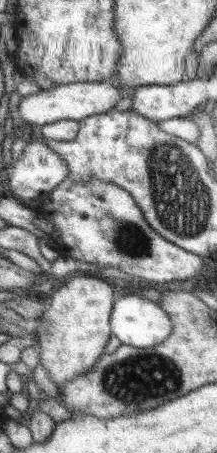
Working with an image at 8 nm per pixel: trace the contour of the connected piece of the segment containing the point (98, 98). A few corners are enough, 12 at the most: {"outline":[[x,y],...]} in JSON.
{"outline":[[115,81],[69,83],[23,97],[27,125],[81,121],[121,99]]}

